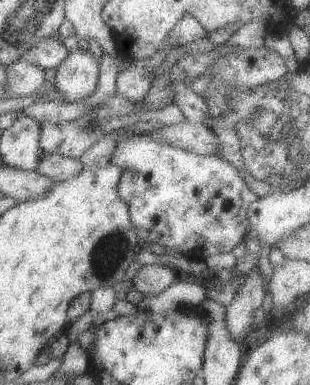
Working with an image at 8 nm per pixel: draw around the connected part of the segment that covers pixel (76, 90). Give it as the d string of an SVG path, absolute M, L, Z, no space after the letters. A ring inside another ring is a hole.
M89 50L69 51L63 63L56 67L52 90L63 95L65 102L73 103L91 95L98 84L100 62Z

